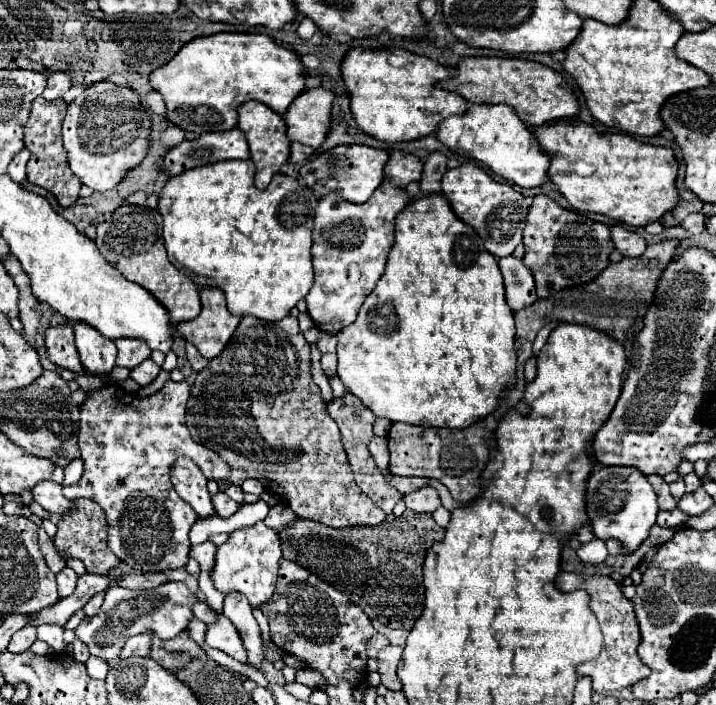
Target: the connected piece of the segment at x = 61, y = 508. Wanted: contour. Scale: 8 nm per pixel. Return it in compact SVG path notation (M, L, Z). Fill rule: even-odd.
M45 480L45 482L39 482L33 490L33 496L35 496L35 502L41 504L47 512L51 514L59 514L63 516L63 512L69 512L71 510L71 500L67 500L61 492L61 484L53 482L53 480Z

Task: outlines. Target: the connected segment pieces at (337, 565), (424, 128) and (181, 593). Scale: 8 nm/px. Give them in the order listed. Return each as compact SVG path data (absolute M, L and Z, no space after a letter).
M405 510L401 518L391 522L383 522L373 528L329 528L317 524L313 520L297 520L295 526L289 526L279 532L283 558L293 560L295 564L307 568L319 578L329 578L339 592L345 592L351 602L355 602L371 620L385 620L389 628L411 630L417 618L423 612L425 594L423 594L423 562L431 544L443 540L443 528L437 526L431 514L417 514L413 510Z
M353 48L341 64L343 80L351 98L351 112L367 134L383 142L411 142L433 134L453 114L465 114L469 102L455 92L435 88L439 80L451 78L451 70L439 62L399 48Z
M167 582L157 586L155 590L127 590L127 588L109 588L105 592L105 600L101 610L95 616L85 616L85 620L75 628L75 636L89 648L91 656L101 658L111 664L119 658L119 652L125 644L125 638L137 636L141 632L153 632L163 640L175 638L183 632L193 616L191 604L195 602L195 594L183 588L181 582Z

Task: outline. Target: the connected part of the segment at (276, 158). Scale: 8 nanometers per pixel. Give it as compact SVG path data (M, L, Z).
M245 102L239 106L239 128L245 132L249 150L251 150L251 160L257 168L255 174L255 186L259 190L267 188L271 178L279 174L281 166L289 160L289 146L291 142L287 140L287 124L283 124L283 118L275 114L271 108L263 106L261 102Z

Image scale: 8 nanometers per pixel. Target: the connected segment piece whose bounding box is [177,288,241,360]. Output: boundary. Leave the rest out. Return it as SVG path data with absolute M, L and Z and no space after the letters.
M201 288L201 314L191 322L181 322L181 336L195 344L203 358L211 360L223 352L241 318L233 316L225 306L225 296L219 288Z

